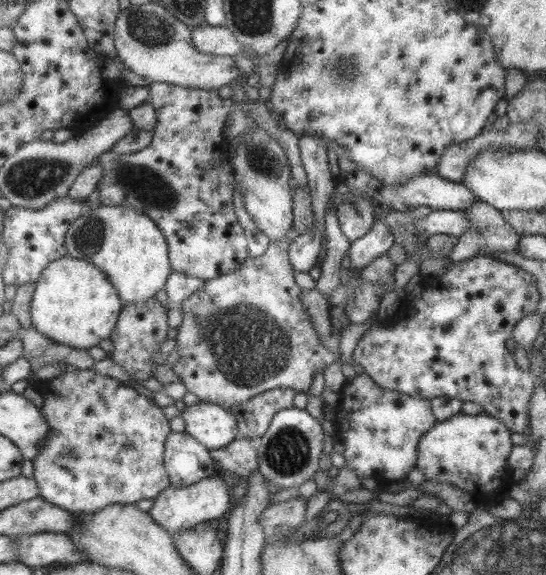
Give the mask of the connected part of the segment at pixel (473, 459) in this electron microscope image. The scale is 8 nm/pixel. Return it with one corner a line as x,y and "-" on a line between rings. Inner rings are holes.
484,412
472,416
455,414
436,421
424,436
420,436
414,467
428,480
448,483
470,493
475,506
490,508
507,496
512,484
519,484
509,476
506,464
513,446
511,434
499,420

